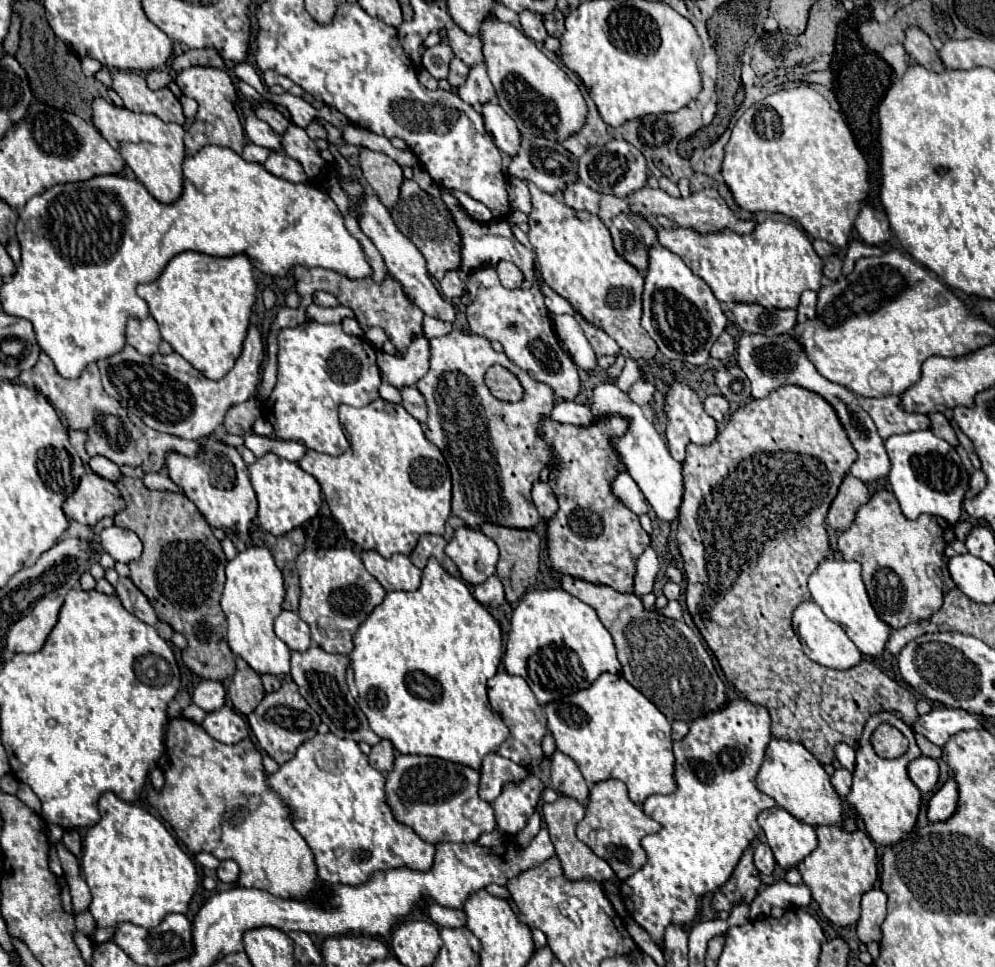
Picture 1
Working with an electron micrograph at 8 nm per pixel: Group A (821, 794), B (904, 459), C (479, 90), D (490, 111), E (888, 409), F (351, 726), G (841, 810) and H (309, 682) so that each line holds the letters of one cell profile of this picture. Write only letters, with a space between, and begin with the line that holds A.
A G
B
C
D
E
F H

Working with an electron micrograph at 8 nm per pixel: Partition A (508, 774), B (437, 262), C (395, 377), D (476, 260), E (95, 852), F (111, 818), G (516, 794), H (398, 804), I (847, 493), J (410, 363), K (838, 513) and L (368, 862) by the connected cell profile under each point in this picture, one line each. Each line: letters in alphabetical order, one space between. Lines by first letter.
A
B
C J
D
E F
G
H
I K
L

